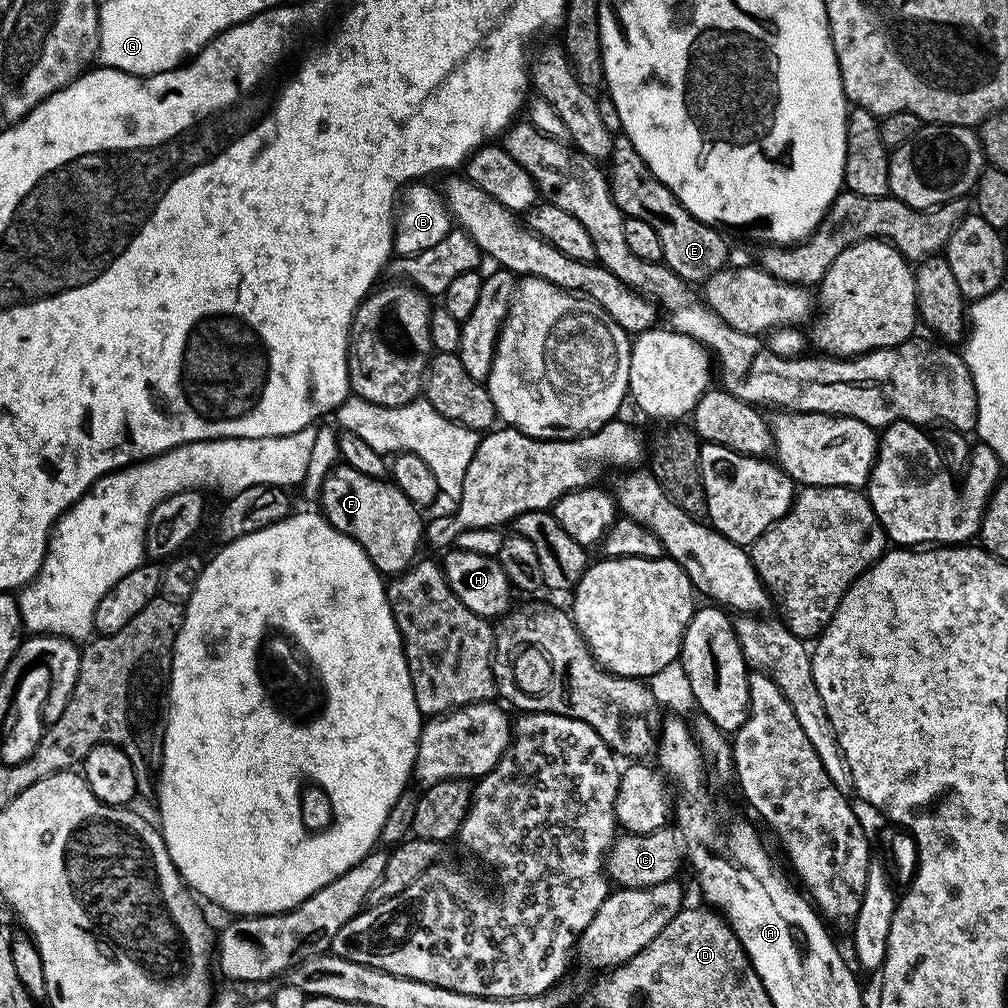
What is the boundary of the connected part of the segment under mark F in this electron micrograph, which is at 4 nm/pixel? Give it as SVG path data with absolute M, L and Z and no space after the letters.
M340 462L326 474L318 495L319 502L324 519L329 520L342 534L354 538L354 542L358 542L358 546L366 550L373 566L385 577L391 578L398 572L404 572L417 559L416 551L419 550L420 544L422 548L424 540L425 521L420 520L421 509L413 504L410 498L406 498L406 494L402 494L395 482L358 474L358 470L351 468L347 462Z

